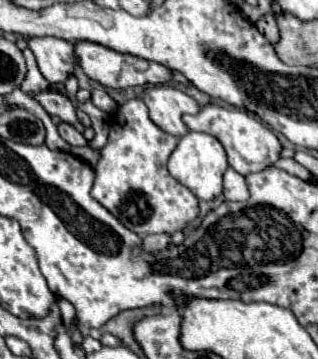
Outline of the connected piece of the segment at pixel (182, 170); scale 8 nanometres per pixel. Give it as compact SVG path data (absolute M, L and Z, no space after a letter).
M188 131L184 137L180 137L176 149L168 159L170 175L182 185L186 185L198 199L204 199L204 201L212 201L222 195L222 175L226 169L228 169L226 151L220 145L220 141L200 131Z

